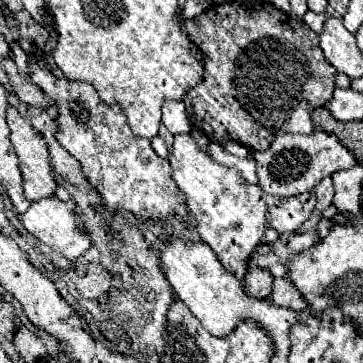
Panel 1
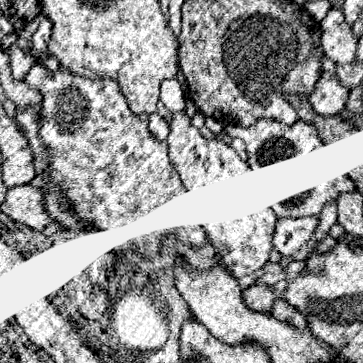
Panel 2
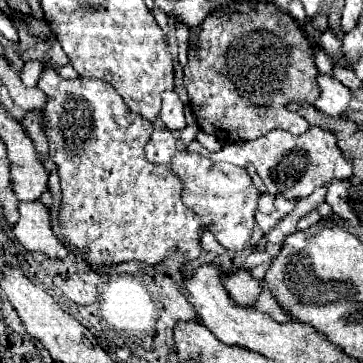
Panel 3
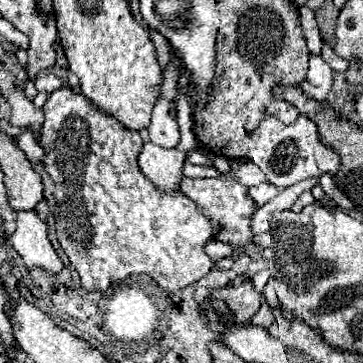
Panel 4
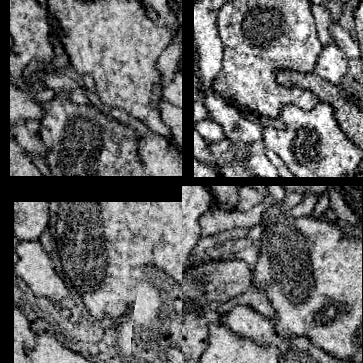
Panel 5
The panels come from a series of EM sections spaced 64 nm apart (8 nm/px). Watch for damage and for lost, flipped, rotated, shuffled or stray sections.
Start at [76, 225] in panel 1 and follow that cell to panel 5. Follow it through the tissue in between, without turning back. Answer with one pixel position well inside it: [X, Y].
[35, 265]

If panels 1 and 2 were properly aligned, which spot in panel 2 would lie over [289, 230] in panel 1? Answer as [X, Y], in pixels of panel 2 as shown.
[301, 251]

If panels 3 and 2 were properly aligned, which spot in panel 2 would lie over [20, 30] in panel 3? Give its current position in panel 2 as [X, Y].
[14, 20]

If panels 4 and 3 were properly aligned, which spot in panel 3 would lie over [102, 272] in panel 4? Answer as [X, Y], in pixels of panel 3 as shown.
[100, 259]

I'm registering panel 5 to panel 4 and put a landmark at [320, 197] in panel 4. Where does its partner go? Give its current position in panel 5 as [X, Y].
[325, 203]

